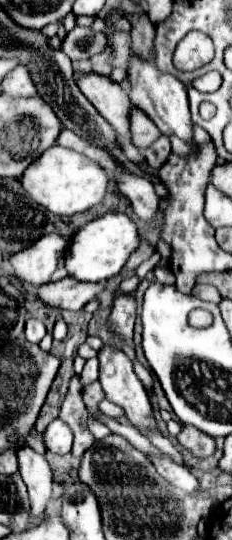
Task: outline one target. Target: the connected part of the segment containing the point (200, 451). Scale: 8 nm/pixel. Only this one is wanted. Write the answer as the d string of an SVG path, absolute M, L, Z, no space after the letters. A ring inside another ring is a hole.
M183 427L177 439L179 439L181 447L185 447L187 451L191 451L193 457L197 457L197 459L207 459L215 451L213 437L203 435L201 431L195 431L193 427Z

